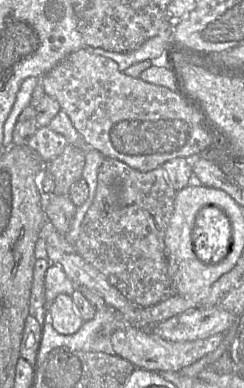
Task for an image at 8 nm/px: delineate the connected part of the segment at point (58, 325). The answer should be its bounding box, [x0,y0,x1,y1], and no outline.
[46,294,83,334]

